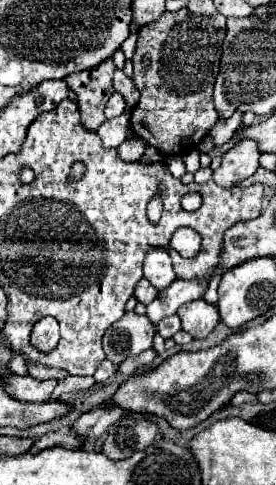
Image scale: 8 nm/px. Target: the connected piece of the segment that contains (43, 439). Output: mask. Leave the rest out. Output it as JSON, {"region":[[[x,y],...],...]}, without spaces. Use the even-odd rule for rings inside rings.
{"region":[[[62,428],[58,432],[48,432],[44,436],[40,436],[38,440],[34,440],[32,448],[30,448],[30,454],[38,454],[46,448],[54,448],[54,446],[62,446],[62,448],[80,448],[82,442],[80,438],[72,436],[72,430],[70,428]]]}

